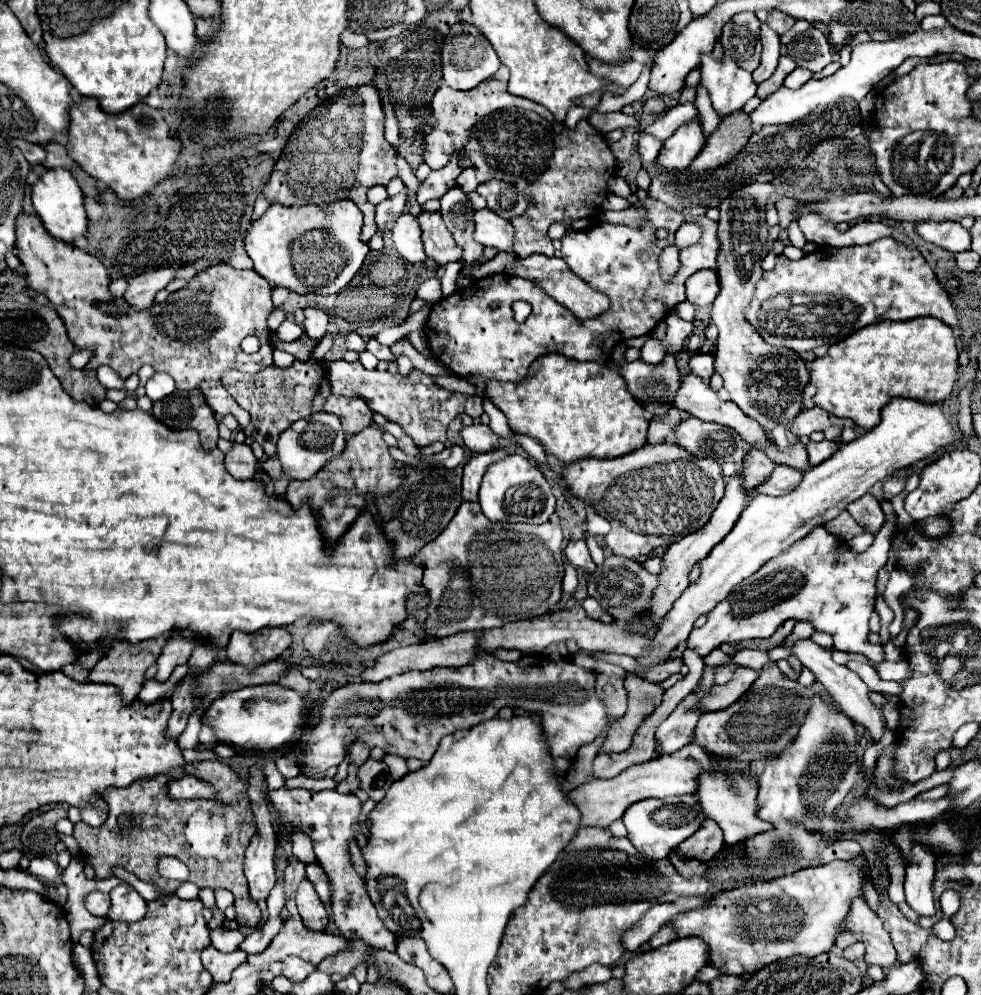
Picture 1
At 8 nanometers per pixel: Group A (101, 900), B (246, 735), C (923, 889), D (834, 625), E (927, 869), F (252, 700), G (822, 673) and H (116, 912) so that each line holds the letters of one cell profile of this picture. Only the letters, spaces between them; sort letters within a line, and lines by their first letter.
A
B F
C E
D
G
H

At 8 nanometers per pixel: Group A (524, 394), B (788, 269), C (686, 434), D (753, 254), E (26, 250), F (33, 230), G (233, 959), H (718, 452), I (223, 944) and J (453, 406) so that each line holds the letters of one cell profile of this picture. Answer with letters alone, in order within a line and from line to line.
A
B
C H
D
E F
G
I
J

